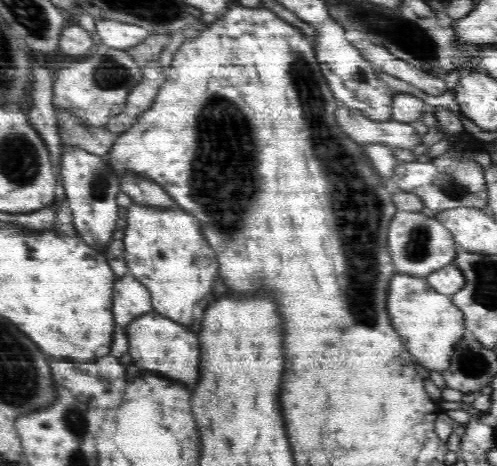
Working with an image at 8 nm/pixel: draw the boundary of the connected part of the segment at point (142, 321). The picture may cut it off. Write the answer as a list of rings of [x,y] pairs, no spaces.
[[[156,311],[140,316],[128,326],[128,344],[130,344],[130,356],[134,364],[142,370],[160,374],[164,378],[172,378],[190,390],[196,388],[200,378],[200,340],[190,328],[184,328],[182,324],[176,324],[173,320],[160,316]]]

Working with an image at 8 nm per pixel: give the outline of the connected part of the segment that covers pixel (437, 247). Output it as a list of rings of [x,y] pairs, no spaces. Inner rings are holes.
[[[398,211],[388,228],[388,250],[396,273],[426,277],[455,260],[459,247],[452,233],[436,218],[422,212]]]

